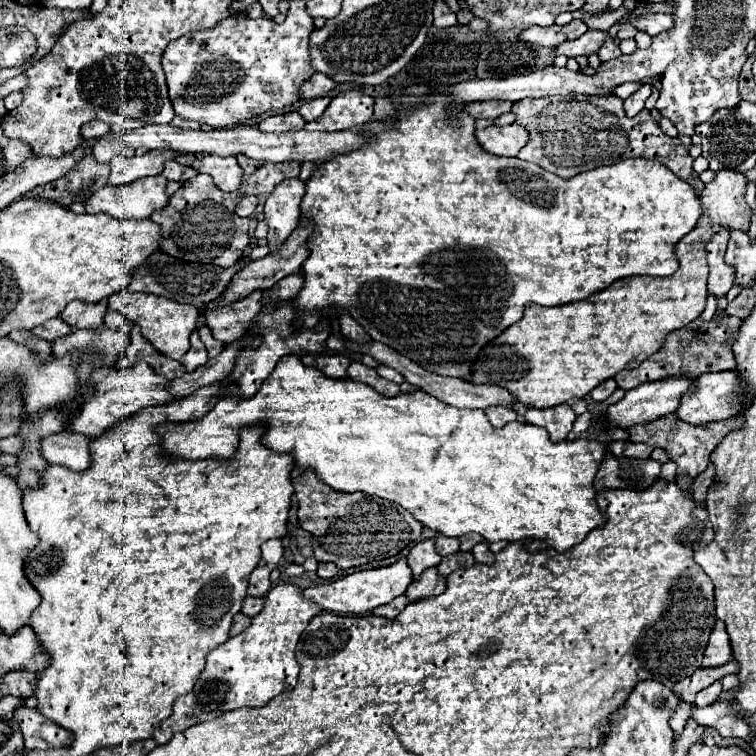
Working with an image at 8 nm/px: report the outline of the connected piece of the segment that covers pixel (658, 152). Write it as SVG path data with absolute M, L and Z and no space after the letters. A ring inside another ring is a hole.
M571 94L563 98L527 98L517 102L513 112L517 114L517 124L529 130L529 142L519 152L519 158L535 162L561 178L573 178L581 172L637 156L659 160L671 170L675 160L675 174L679 176L689 164L689 154L679 138L663 134L647 110L641 110L635 118L627 118L623 100L617 96L587 98L583 94Z

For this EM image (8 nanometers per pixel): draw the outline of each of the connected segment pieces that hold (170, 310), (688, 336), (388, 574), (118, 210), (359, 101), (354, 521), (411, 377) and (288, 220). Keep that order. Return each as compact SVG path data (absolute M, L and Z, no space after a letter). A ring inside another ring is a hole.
M117 292L107 300L107 306L111 310L121 312L125 318L135 322L141 328L141 334L159 350L163 356L171 360L181 360L183 354L189 350L189 336L195 330L199 310L191 304L179 304L161 296L151 296L151 294L135 294L135 292Z
M725 316L723 320L713 318L711 322L703 322L703 320L693 320L689 326L675 330L667 336L665 346L655 352L651 358L643 360L641 366L637 366L635 370L623 370L615 376L615 382L619 388L623 390L631 390L643 382L653 382L653 380L663 380L669 376L679 376L685 374L687 378L697 378L699 374L705 372L723 372L723 370L735 370L735 358L731 354L731 348L725 346L729 336L741 326L739 318L733 316Z
M399 558L395 564L391 566L383 566L383 568L371 568L371 570L357 570L353 574L347 574L339 580L333 580L329 584L321 584L315 588L307 588L303 590L303 594L317 602L323 610L327 612L335 612L335 614L347 614L347 616L357 616L357 614L365 614L371 612L377 606L383 606L387 602L391 602L393 598L405 594L407 586L413 582L413 574L411 568L407 566L405 558Z
M147 176L123 186L103 186L85 202L85 212L107 212L125 220L149 218L169 200L165 184L163 176Z
M349 90L337 94L325 108L323 116L313 122L307 122L305 130L321 130L321 132L337 132L351 128L357 130L371 118L373 118L373 98L363 92Z
M303 470L295 480L299 500L299 526L313 536L313 554L317 562L333 562L339 568L357 568L375 560L397 556L409 544L415 544L423 526L399 504L383 498L371 498L363 492L343 494L319 482L313 470Z
M369 342L369 344L357 344L357 350L363 352L363 354L371 354L377 362L385 364L385 366L391 366L395 368L397 372L401 372L405 376L405 380L417 388L421 388L423 392L439 398L441 402L445 404L451 404L451 406L457 406L457 408L481 408L485 410L487 406L495 406L495 404L501 404L505 408L513 408L517 404L515 396L507 390L503 390L501 386L487 386L487 384L473 384L473 382L463 382L459 378L445 378L445 376L439 376L439 374L433 374L433 372L427 372L423 370L419 364L411 362L409 358L405 358L403 354L397 354L395 350L391 350L389 346L383 346L381 342Z
M287 178L275 186L271 196L265 202L265 220L269 224L267 246L269 250L277 250L285 238L299 226L299 204L305 194L305 182L299 178Z

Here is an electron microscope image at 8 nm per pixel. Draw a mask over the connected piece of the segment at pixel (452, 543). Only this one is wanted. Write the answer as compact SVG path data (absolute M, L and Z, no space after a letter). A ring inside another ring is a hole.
M437 534L437 542L435 542L435 546L437 546L437 552L441 554L441 556L449 556L449 554L455 554L455 552L459 552L459 538L447 538L447 536L443 536L443 534Z

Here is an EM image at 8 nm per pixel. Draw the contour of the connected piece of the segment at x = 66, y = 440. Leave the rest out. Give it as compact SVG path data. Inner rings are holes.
M69 430L51 434L41 442L41 454L47 464L63 464L71 470L87 470L91 466L89 438Z

